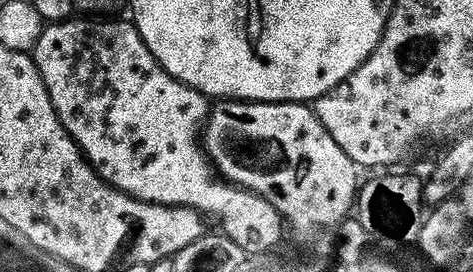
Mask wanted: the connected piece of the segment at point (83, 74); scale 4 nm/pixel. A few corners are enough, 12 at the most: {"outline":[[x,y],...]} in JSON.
{"outline":[[127,17],[46,24],[31,60],[83,158],[259,255],[285,220],[212,167],[208,96]]}

